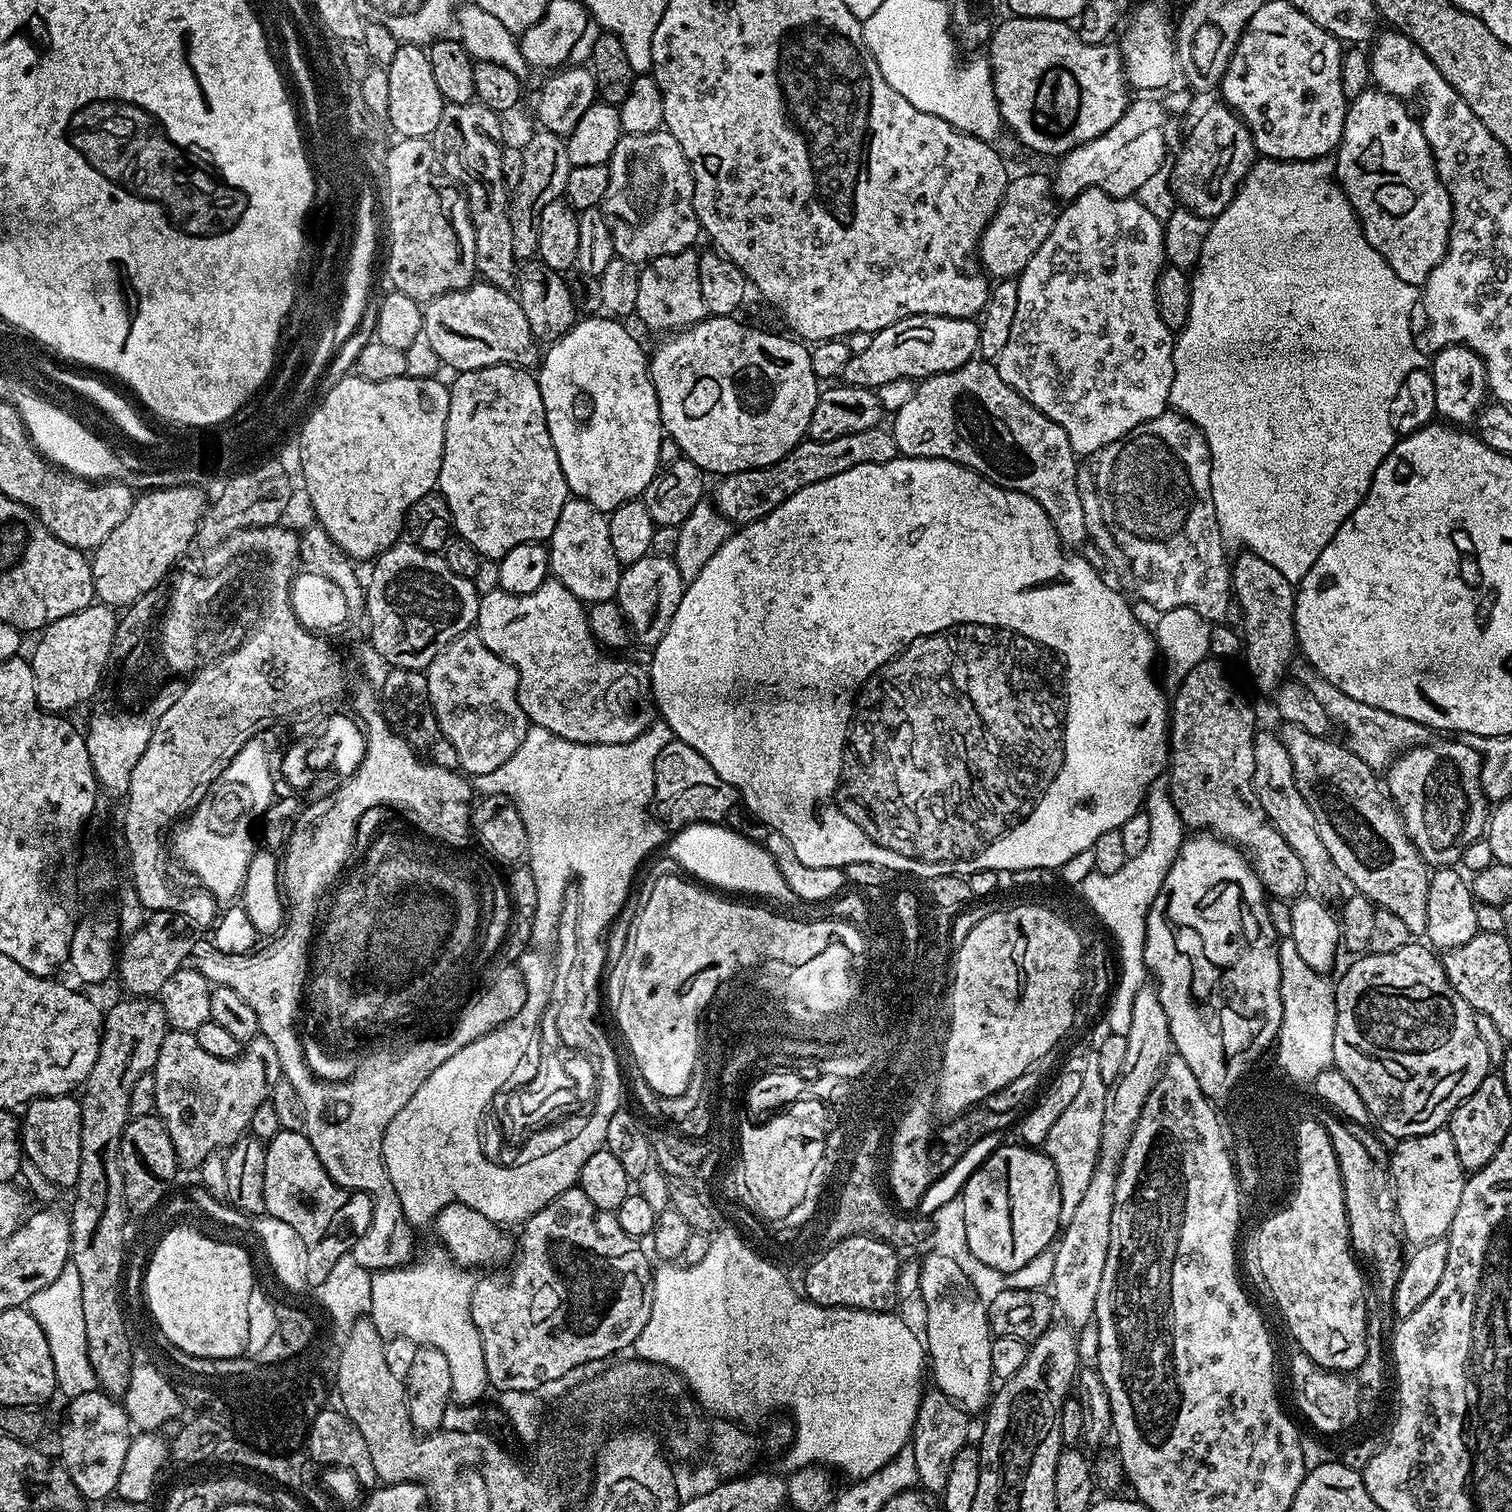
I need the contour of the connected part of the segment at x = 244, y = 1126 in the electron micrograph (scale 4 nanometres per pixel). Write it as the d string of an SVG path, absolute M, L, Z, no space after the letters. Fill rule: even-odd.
M166 1032L150 1080L156 1099L155 1115L166 1126L181 1165L198 1166L210 1153L231 1148L234 1141L248 1132L254 1110L269 1099L264 1084L272 1087L276 1081L272 1072L276 1072L278 1056L272 1056L273 1048L268 1048L260 1035L260 1044L249 1040L235 1060L227 1060L206 1054L198 1046L195 1032Z

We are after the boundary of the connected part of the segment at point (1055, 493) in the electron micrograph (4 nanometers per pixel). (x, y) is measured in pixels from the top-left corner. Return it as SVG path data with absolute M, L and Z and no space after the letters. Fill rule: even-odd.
M973 358L965 362L960 368L955 368L953 372L943 372L942 374L924 377L923 380L917 383L914 398L910 398L910 402L906 402L906 406L902 406L902 410L895 412L891 420L890 431L892 437L896 440L896 451L899 455L949 460L955 464L966 466L970 470L977 472L979 476L985 476L987 480L994 482L1000 488L1012 488L1015 492L1021 492L1030 498L1034 498L1034 502L1038 502L1042 506L1042 510L1046 510L1050 522L1060 536L1060 543L1069 549L1079 549L1076 547L1088 540L1085 521L1086 510L1082 510L1082 497L1078 494L1078 478L1076 477L1078 457L1070 446L1070 438L1066 434L1066 430L1062 430L1062 426L1058 426L1053 420L1046 418L1046 414L1042 414L1033 404L1026 402L1026 398L1022 398L1014 389L1006 386L1006 382L1002 382L1002 378L998 374L995 363L983 358Z

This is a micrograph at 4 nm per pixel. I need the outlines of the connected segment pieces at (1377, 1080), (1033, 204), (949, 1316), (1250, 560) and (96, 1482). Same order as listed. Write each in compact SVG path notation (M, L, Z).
M1409 942L1402 950L1390 950L1390 954L1361 955L1353 959L1356 961L1334 984L1336 1025L1332 1064L1346 1074L1362 1102L1366 1102L1371 1123L1395 1138L1441 1131L1453 1110L1482 1086L1482 1078L1490 1075L1486 1046L1478 1038L1478 1026L1474 1026L1476 1013L1448 981L1441 957L1421 944Z
M1024 172L1009 179L1004 197L991 222L980 235L978 259L981 269L996 280L1011 280L1019 277L1026 262L1038 254L1038 246L1050 238L1058 215L1058 197L1052 191L1052 181L1040 172Z
M929 1251L920 1264L920 1296L924 1299L924 1328L922 1339L930 1361L930 1374L936 1378L935 1387L945 1392L965 1412L983 1413L994 1392L994 1377L990 1366L990 1346L994 1339L988 1321L988 1305L978 1298L970 1279L953 1259Z
M1247 550L1231 561L1232 594L1238 612L1244 615L1242 627L1242 660L1248 663L1252 680L1264 692L1275 693L1284 676L1293 667L1292 655L1297 655L1296 588L1266 558Z
M98 1388L73 1397L69 1404L60 1434L60 1461L85 1501L102 1502L115 1493L122 1466L125 1465L126 1450L132 1441L130 1435L128 1436L128 1430L130 1431L128 1415L124 1406L115 1397Z

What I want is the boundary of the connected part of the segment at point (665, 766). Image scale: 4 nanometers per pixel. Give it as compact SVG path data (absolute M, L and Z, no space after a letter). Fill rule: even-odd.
M673 738L669 744L662 746L654 762L654 794L652 795L654 815L669 829L677 830L687 824L720 824L723 816L738 804L738 793L731 788L686 742Z

